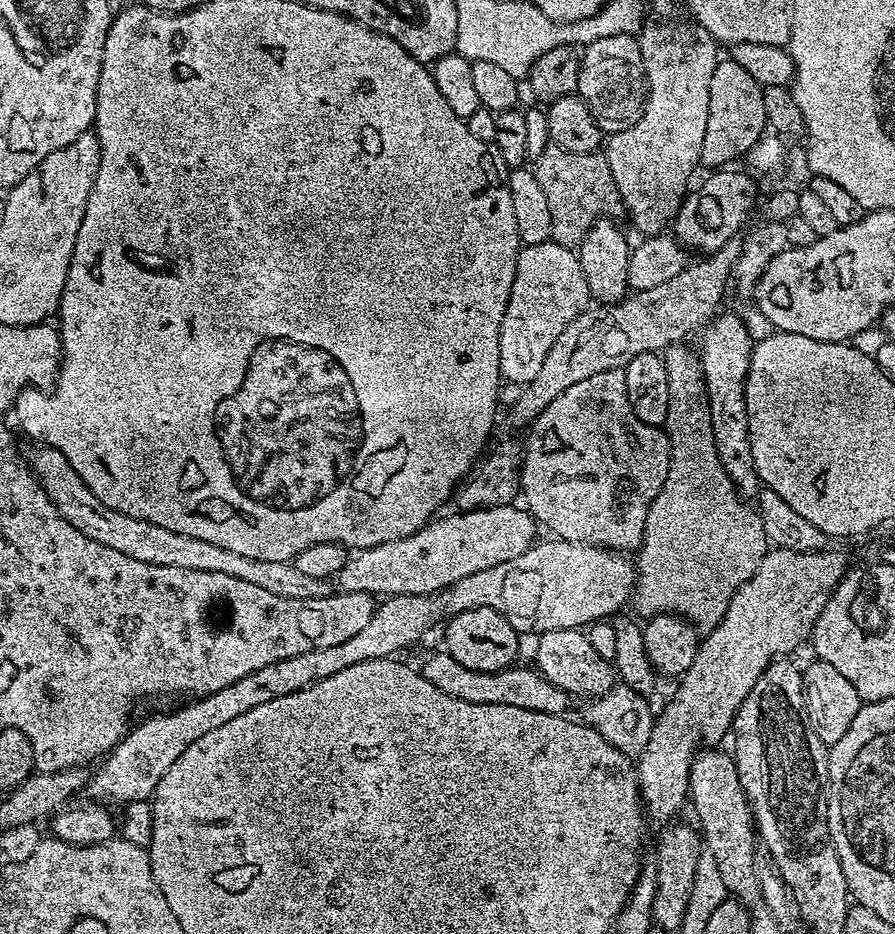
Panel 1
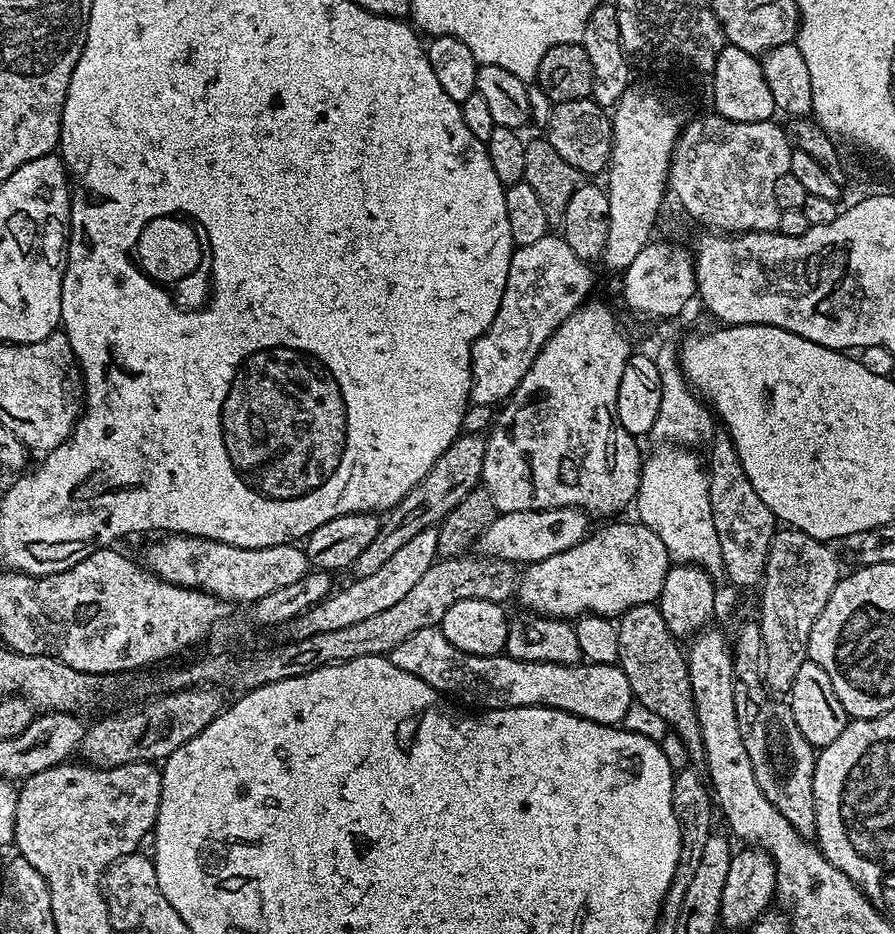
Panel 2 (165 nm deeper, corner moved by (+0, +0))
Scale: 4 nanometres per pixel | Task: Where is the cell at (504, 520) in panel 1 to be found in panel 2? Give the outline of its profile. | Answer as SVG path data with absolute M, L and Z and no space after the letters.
M547 508L525 512L501 512L492 525L480 535L478 552L481 556L493 556L509 560L517 566L527 566L550 558L550 554L562 554L589 535L589 513L579 508Z

